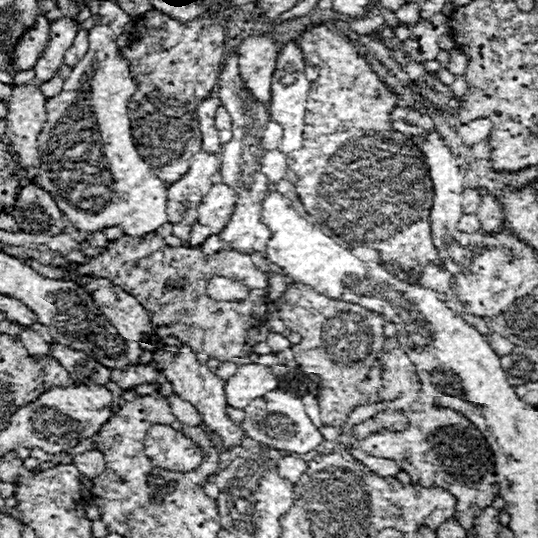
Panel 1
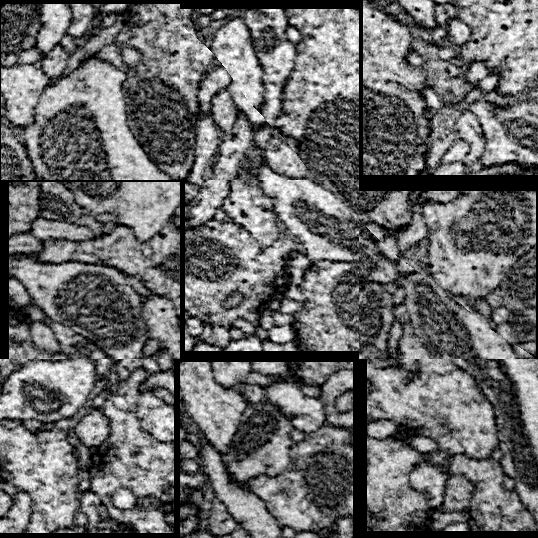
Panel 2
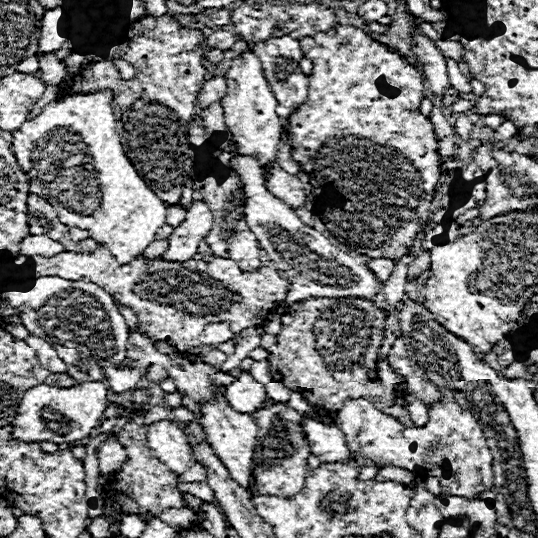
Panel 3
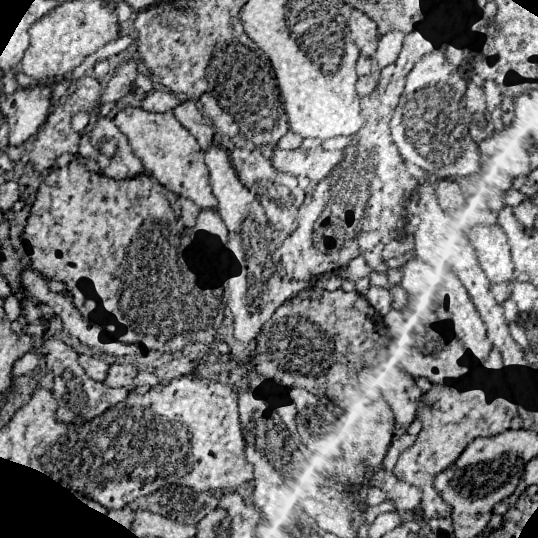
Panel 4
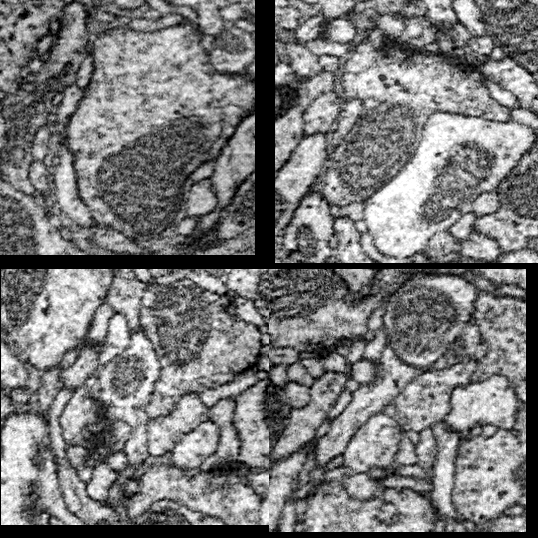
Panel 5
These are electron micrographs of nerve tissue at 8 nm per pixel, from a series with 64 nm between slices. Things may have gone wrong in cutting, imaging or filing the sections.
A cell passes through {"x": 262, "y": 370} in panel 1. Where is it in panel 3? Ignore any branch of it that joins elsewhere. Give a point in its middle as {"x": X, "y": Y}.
{"x": 246, "y": 394}

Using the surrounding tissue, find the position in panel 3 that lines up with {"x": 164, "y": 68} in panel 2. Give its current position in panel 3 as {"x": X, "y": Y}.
{"x": 160, "y": 86}

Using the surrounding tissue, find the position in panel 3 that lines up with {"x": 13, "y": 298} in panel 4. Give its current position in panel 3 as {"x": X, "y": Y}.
{"x": 459, "y": 69}

